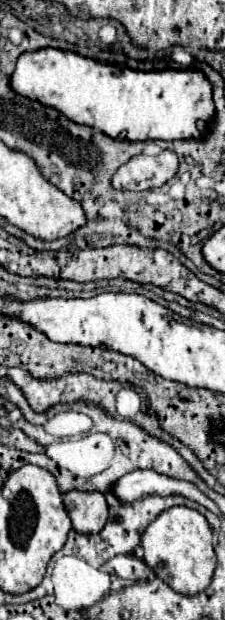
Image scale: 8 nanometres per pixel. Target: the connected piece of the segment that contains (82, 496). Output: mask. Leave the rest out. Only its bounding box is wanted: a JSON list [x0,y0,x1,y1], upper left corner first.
[62,491,108,533]

